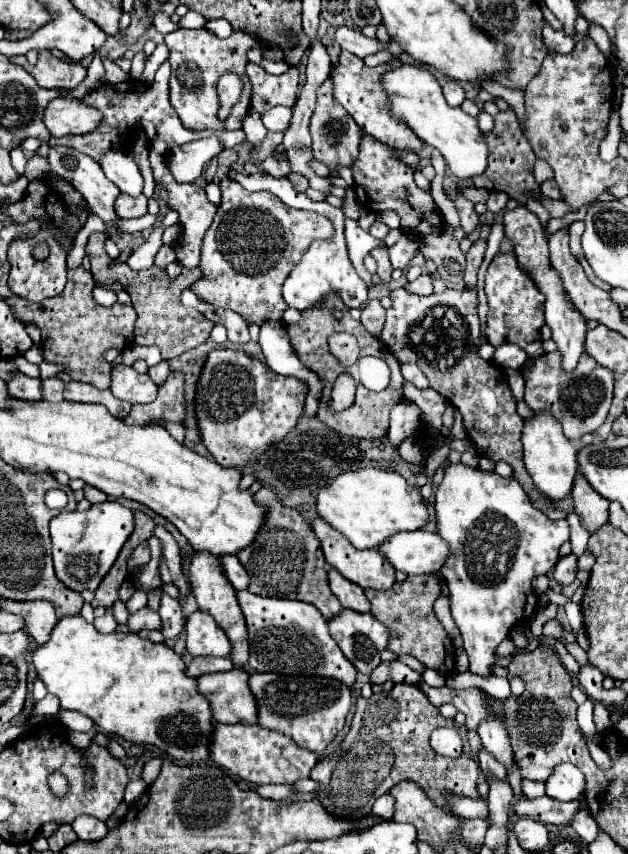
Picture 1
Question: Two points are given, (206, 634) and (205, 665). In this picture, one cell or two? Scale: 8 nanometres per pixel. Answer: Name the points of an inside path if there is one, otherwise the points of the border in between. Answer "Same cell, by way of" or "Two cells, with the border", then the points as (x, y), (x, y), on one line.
Two cells, with the border (194, 657), (229, 657)

